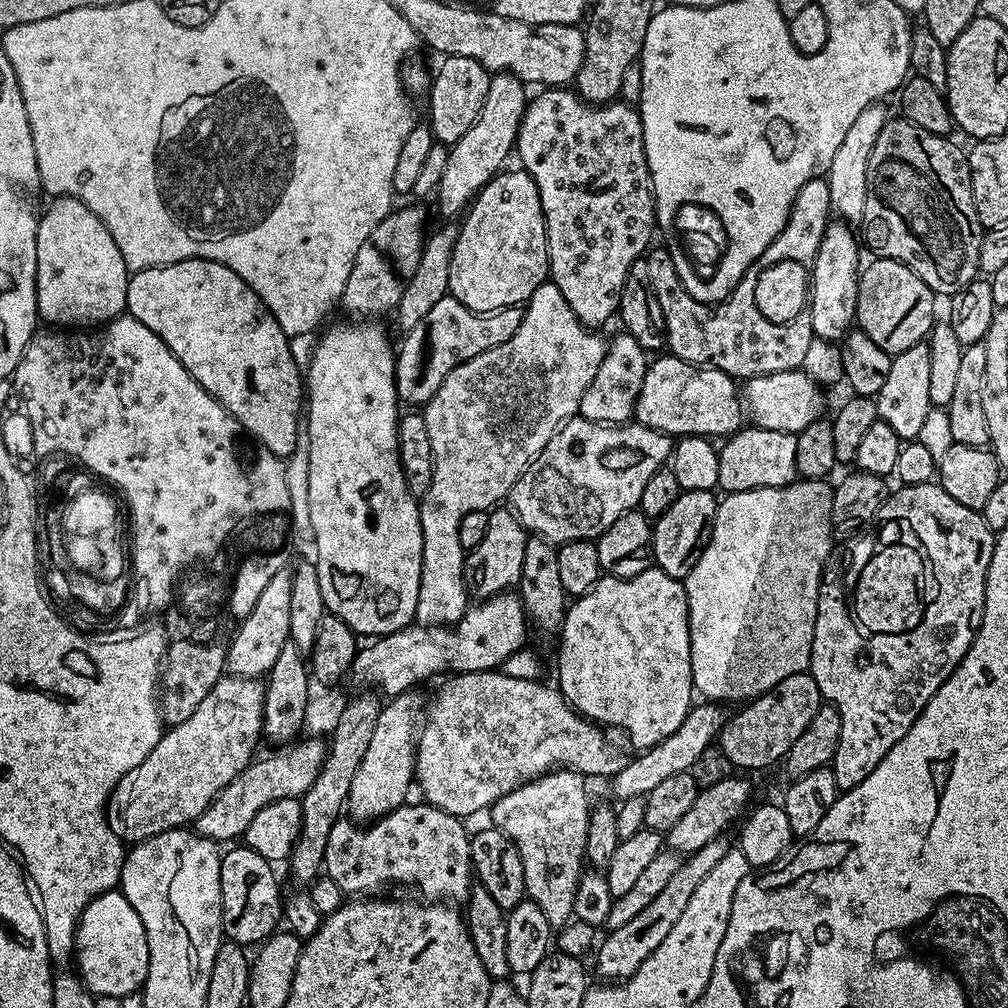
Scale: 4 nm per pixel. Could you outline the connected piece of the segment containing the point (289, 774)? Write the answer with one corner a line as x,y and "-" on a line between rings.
303,740
273,751
276,752
273,756
253,759
242,770
242,774
238,774
238,778
227,784
210,802
210,806
202,810
194,822
195,831
217,842
236,842
243,837
246,826
250,826
254,814
258,814
262,806
270,806
270,802
278,802
282,798
303,796
314,784
314,778
318,778
326,755
325,741

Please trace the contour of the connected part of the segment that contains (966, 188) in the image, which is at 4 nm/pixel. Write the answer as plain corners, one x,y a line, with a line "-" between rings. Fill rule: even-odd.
889,118
886,126
882,126
882,134
878,134
878,142
874,142
874,154
870,154
870,166
868,167
868,189
866,190
866,210
864,211
864,222
862,225
862,240
873,253
876,258
886,260
896,260
899,264
904,264
914,274
918,274
918,278
922,278
922,282
926,282
926,286
937,297
945,296
951,298
971,282
977,279
980,272
980,263
978,262
978,254
980,247
984,241
985,227
980,223
978,214
974,210
974,198
972,197
972,179
970,178
970,166
965,149
960,149
958,145
951,144
948,136
939,136
938,134
930,134
930,130
922,130
918,126
914,126
909,120
903,118

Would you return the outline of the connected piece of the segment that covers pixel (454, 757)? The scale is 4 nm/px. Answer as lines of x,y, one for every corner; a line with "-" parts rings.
493,670
490,672
461,672
453,675
440,689
436,692
436,697
432,701
427,701
426,711
422,716
422,727
418,732
416,742
416,766
414,769
414,784
427,803
433,804
438,810
446,810
446,814
458,816
461,818
469,818
475,812
491,809
493,804
498,802
498,798
502,798
506,794
510,794
510,790
514,790
523,784
531,784
533,780
544,776
547,772
553,770
567,770
570,772
578,772
585,778
591,776
604,776
610,778
618,770
622,770
622,766
626,766
629,762
627,755
623,756
620,752
615,752
610,745
604,741
604,736
599,727
581,716
575,708
569,704
568,699
560,692
559,687
552,686
547,688
539,679
523,680
522,678
508,677
503,670

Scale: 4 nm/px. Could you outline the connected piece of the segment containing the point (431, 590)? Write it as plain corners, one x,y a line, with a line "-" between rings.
546,282
526,301
522,326
518,326
514,338
502,342
502,346
490,346
490,350
482,350
478,358
454,366
442,386
438,386
434,398
423,405
426,430
430,430
430,450
434,450
434,478
430,478
430,490
418,500
422,522
422,578
415,623
451,626
460,621
470,606
464,581
466,549
458,538
458,526
462,526
466,514
488,512
497,507
546,442
579,413
582,394
586,394
590,382
594,382
594,374
598,374
598,366
602,366
606,340
600,335
599,331
586,327
574,310
570,310
556,284

